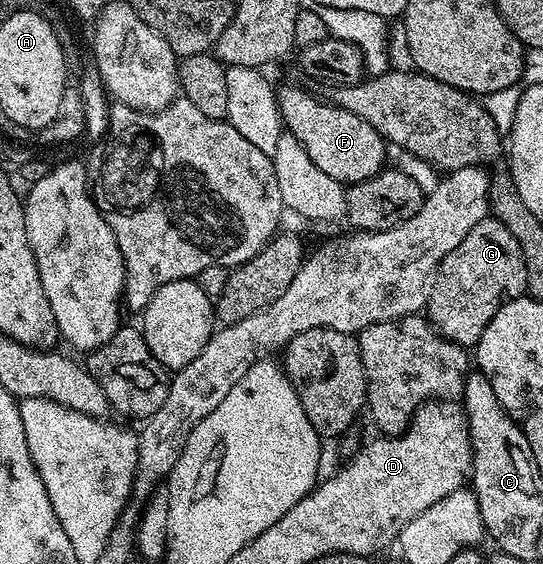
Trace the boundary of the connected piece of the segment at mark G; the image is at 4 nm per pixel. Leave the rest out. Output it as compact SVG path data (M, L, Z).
M488 218L477 222L469 234L444 260L439 263L438 269L433 277L433 283L429 288L427 307L425 309L426 319L430 320L432 328L446 340L452 340L455 344L473 346L485 334L485 326L497 314L497 310L505 301L518 300L527 292L527 271L525 270L525 258L521 254L521 246L509 230L505 230L503 223L494 218Z

